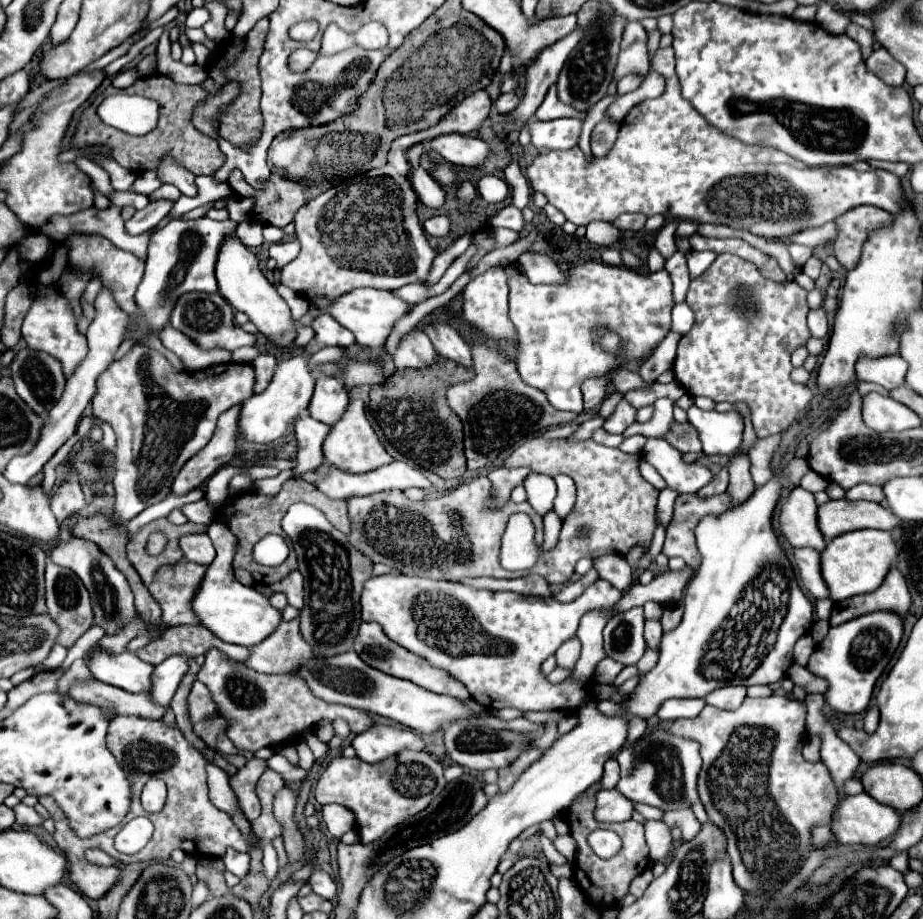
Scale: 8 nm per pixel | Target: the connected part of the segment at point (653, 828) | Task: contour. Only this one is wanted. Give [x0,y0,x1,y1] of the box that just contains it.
[645,821,673,861]

